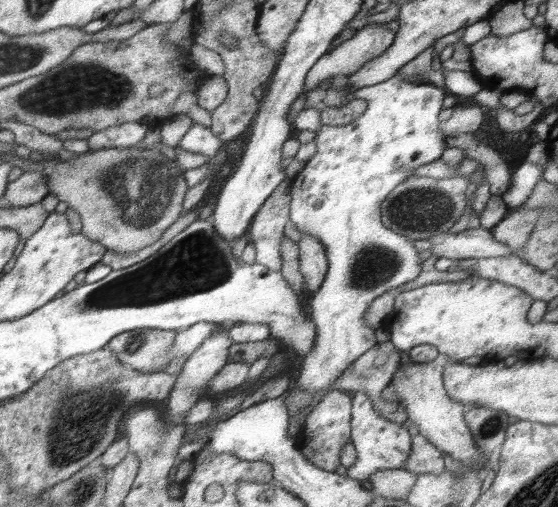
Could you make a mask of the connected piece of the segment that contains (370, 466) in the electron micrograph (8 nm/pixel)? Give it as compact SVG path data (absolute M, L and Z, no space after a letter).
M354 393L354 421L352 421L352 441L358 447L358 463L350 467L350 473L346 477L356 481L370 481L374 473L382 469L400 469L406 467L408 457L412 457L412 437L402 423L390 421L388 417L382 417L382 413L376 409L376 403L368 393Z

